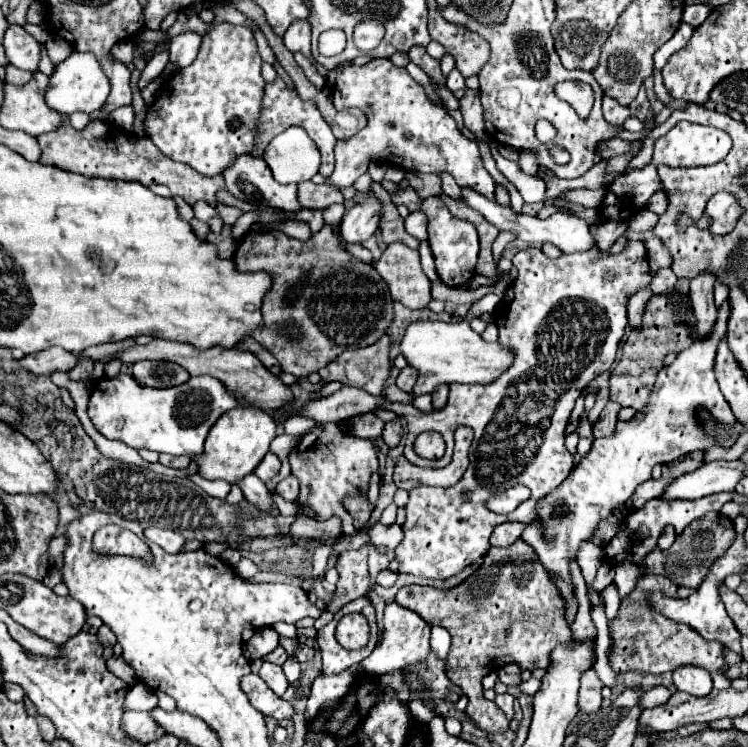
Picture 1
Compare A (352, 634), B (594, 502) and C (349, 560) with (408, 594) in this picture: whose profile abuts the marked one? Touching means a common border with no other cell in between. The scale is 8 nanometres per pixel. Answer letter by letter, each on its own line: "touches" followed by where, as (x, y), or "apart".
A: apart
B: touches (538, 556)
C: apart

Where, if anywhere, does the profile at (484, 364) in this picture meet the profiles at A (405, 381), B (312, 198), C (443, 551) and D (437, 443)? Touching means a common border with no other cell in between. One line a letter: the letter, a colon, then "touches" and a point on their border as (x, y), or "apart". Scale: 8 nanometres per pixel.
A: touches (417, 377)
B: apart
C: touches (495, 379)
D: apart

